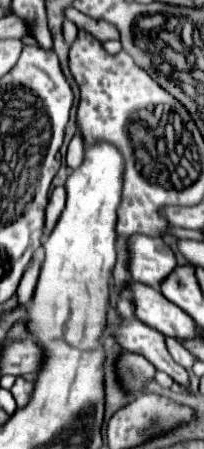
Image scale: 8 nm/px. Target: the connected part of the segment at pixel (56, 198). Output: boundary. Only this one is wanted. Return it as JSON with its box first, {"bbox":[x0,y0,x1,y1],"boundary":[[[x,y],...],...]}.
{"bbox":[45,186,66,233],"boundary":[[[64,186],[56,187],[49,197],[49,202],[45,210],[45,231],[50,233],[66,203],[66,190]]]}

